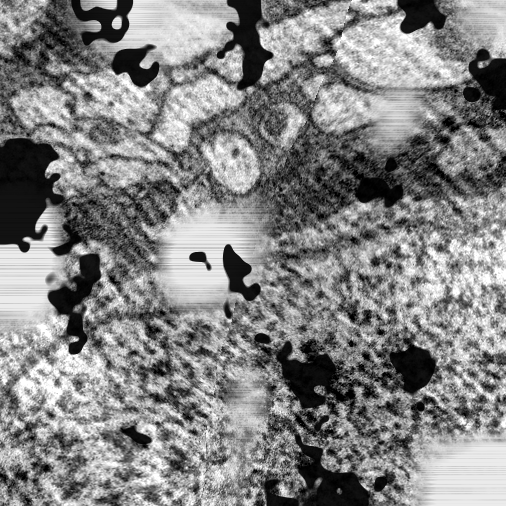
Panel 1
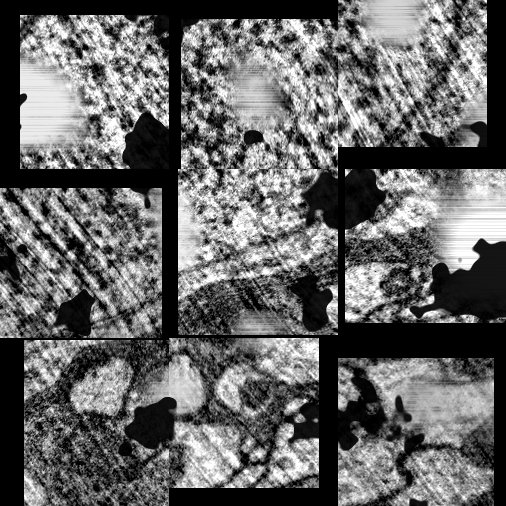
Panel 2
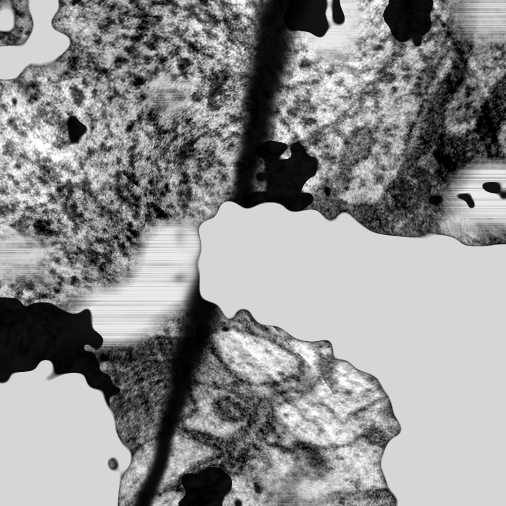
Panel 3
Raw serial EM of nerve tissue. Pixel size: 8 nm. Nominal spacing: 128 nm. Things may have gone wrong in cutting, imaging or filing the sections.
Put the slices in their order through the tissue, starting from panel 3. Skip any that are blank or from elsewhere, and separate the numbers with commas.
3, 1, 2

